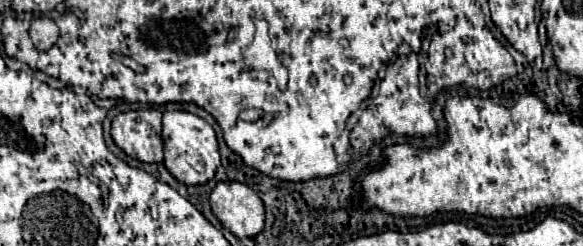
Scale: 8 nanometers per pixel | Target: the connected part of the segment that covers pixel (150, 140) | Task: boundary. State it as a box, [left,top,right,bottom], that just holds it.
[111,108,163,162]

